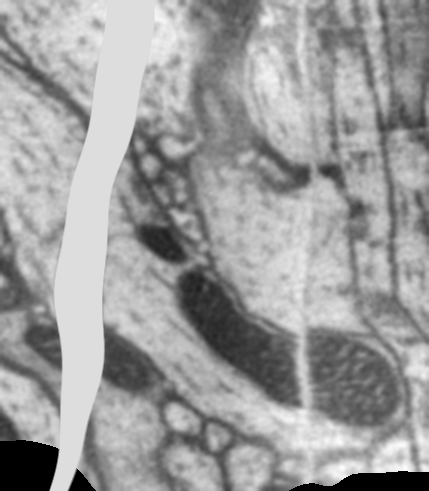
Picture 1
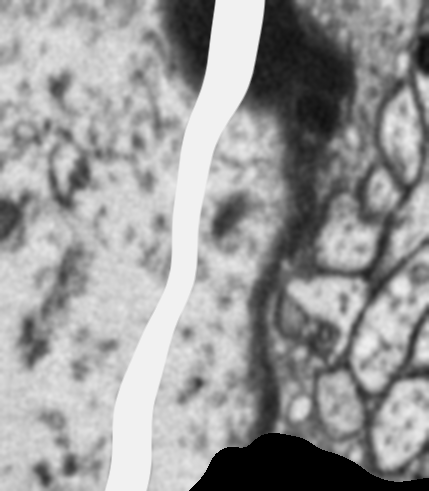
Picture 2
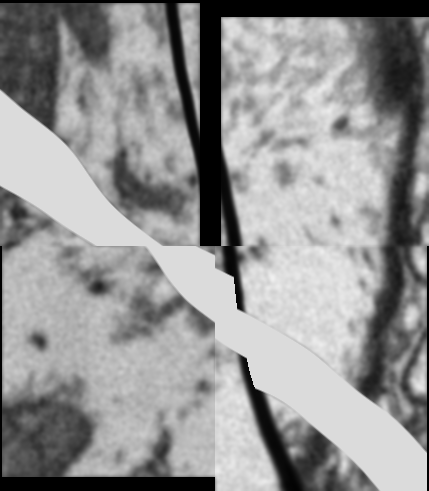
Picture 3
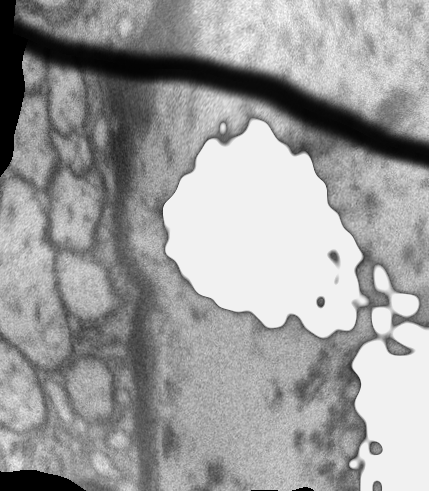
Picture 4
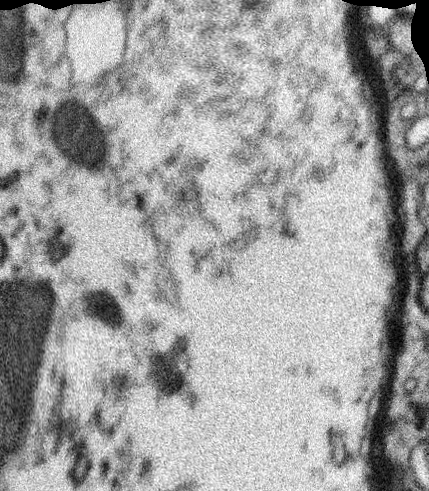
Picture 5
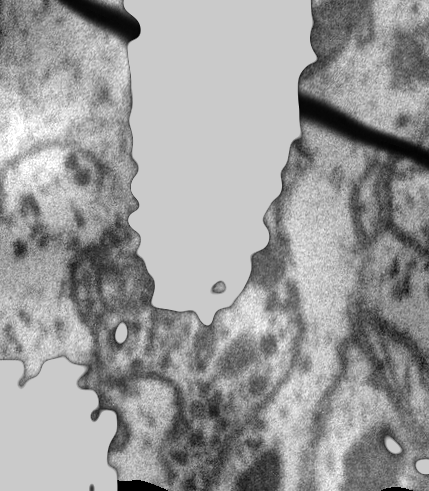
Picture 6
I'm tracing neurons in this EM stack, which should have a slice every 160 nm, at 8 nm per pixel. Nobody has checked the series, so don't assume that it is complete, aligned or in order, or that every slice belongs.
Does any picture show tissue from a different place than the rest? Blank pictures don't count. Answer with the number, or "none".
1

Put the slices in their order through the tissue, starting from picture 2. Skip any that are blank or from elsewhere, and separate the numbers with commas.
2, 4, 3, 5, 6

